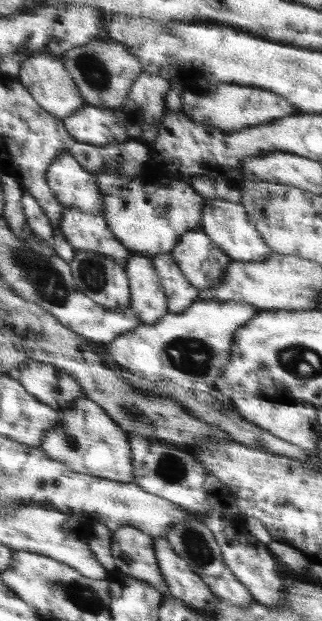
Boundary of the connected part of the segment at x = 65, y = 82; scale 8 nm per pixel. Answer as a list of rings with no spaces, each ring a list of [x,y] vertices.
[[[48,54],[29,56],[22,62],[17,80],[33,95],[40,107],[61,119],[72,115],[76,110],[86,105],[78,87],[76,87],[76,83],[72,81],[69,71],[66,71],[64,63],[58,56]]]

